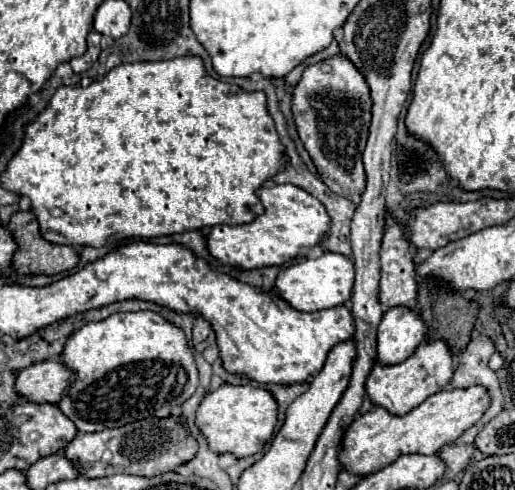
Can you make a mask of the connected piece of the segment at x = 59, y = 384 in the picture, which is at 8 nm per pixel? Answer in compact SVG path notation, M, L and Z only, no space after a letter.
M36 362L18 374L16 388L30 402L58 404L66 396L72 380L74 372L62 362Z

